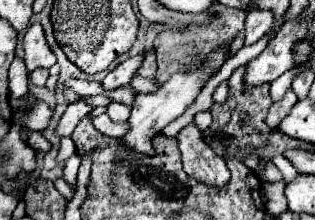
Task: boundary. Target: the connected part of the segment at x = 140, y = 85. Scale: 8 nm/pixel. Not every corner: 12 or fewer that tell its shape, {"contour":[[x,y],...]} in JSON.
{"contour":[[141,76],[131,80],[131,86],[137,92],[151,94],[161,84],[155,84],[155,80],[147,80]]}

